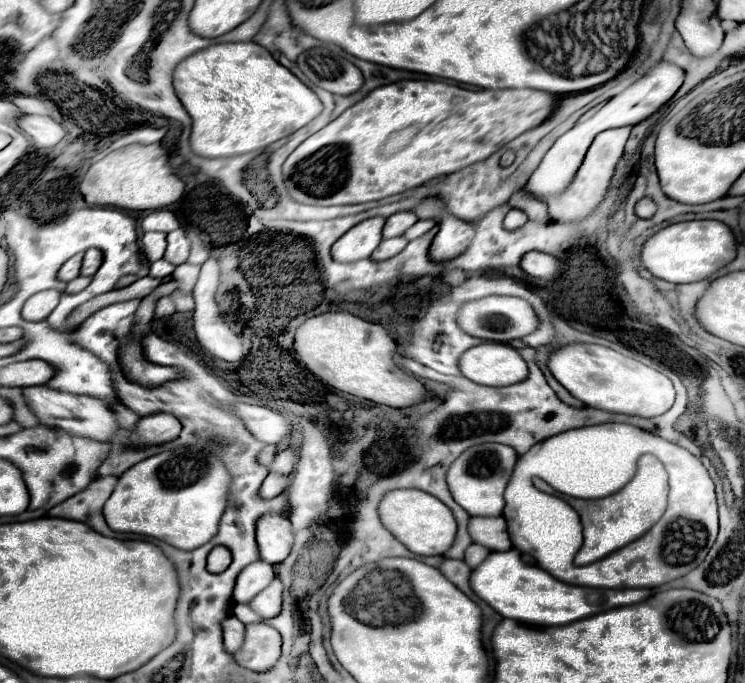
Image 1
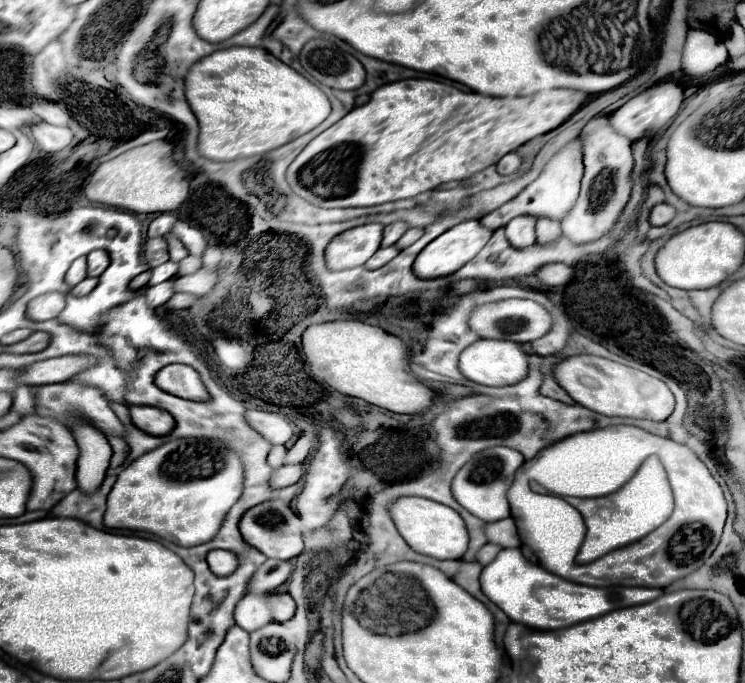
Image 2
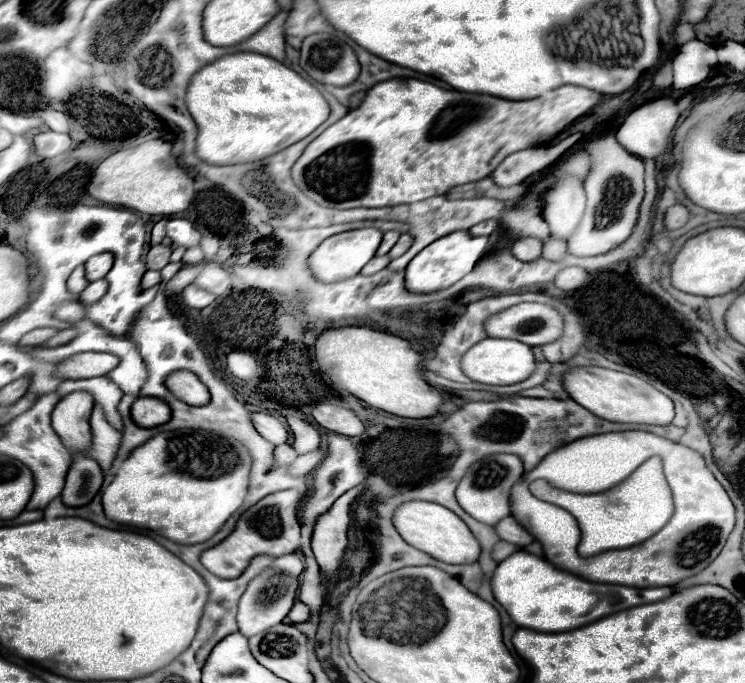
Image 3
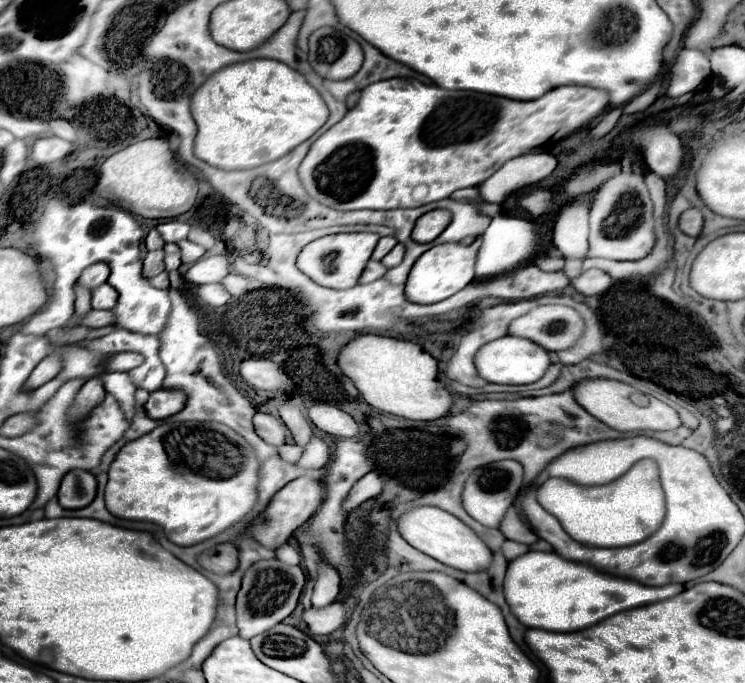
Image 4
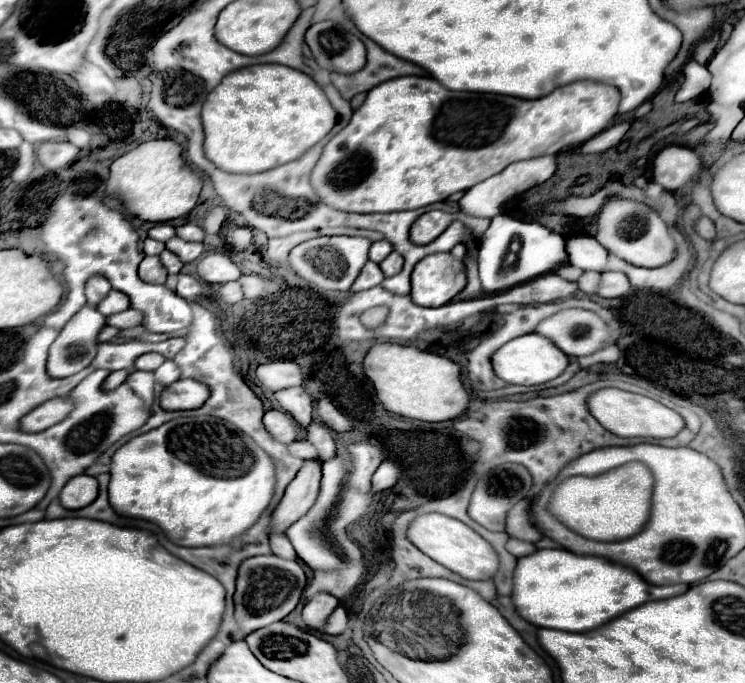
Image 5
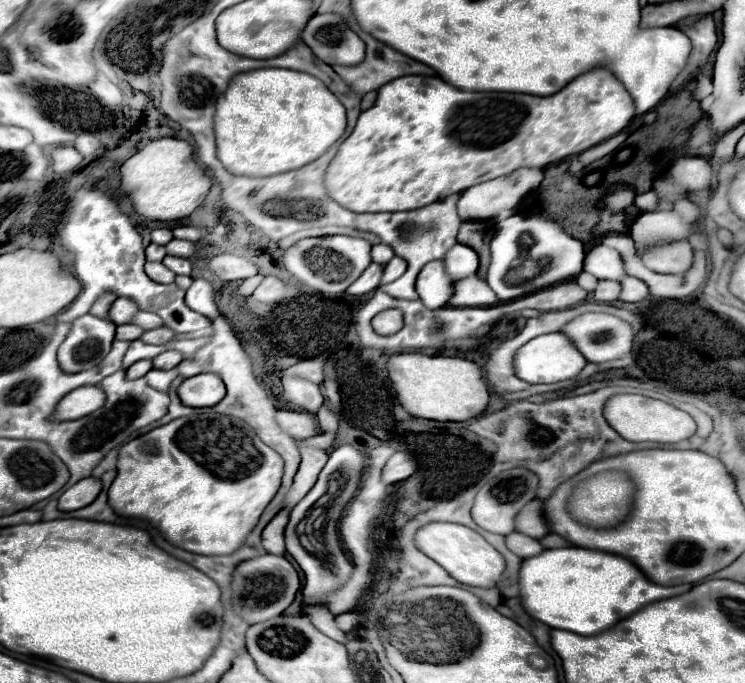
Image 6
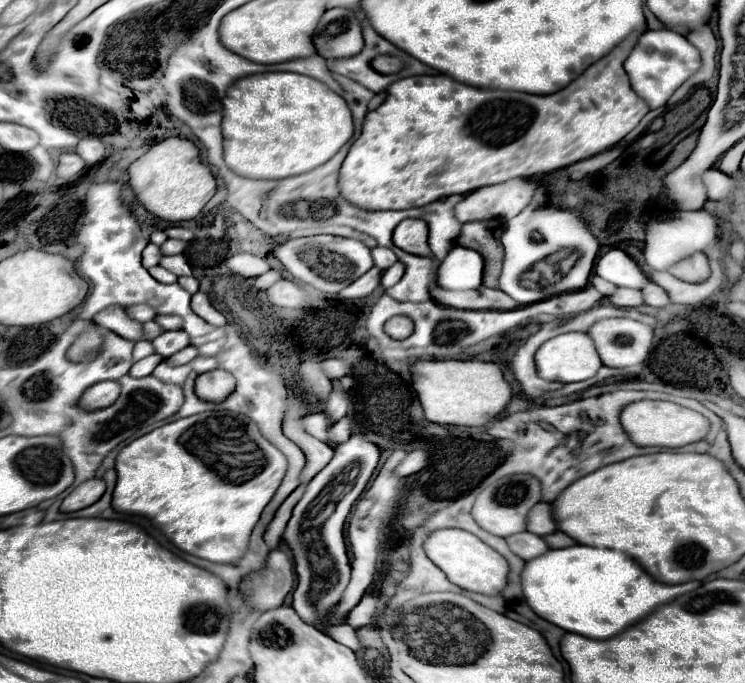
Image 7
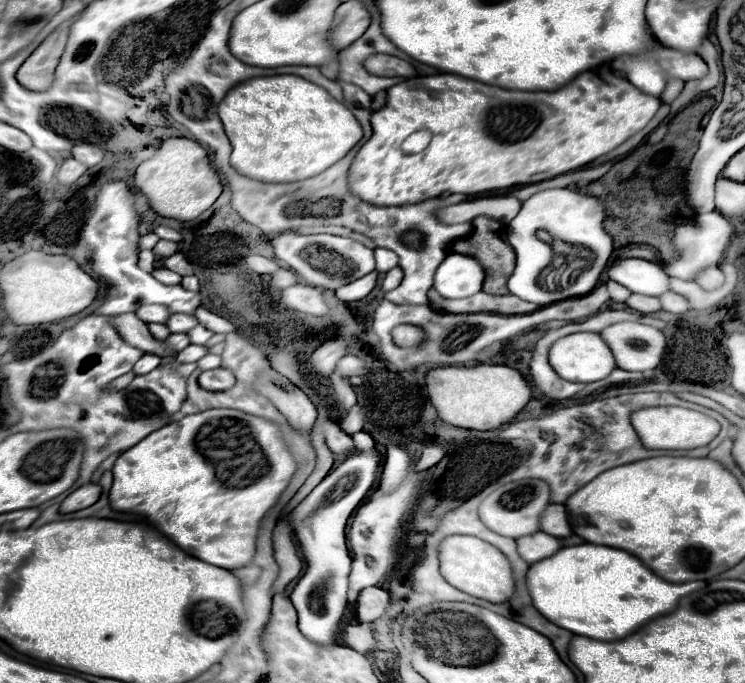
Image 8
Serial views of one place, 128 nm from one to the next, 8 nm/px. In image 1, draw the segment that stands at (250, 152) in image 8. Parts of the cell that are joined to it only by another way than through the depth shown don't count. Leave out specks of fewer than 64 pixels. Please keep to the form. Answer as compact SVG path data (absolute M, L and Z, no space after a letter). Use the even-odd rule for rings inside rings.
M256 42L214 44L188 56L174 70L174 88L192 116L192 152L204 158L262 152L322 112L320 98Z

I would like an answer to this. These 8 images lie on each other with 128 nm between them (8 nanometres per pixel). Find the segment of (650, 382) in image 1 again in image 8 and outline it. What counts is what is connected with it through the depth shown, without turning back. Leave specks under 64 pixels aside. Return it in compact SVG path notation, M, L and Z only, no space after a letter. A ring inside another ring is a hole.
M656 406L656 408L636 410L632 414L632 426L636 428L642 444L654 450L692 450L708 446L720 432L720 424L714 418L678 406Z

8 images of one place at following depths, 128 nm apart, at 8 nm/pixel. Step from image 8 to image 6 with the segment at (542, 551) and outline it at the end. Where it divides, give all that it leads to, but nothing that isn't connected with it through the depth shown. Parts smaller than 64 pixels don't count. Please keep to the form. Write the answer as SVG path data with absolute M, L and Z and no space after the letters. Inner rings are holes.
M512 532L510 536L506 536L506 544L508 548L518 554L520 552L520 558L530 558L530 556L538 556L538 552L542 552L542 544L526 534L520 534L520 532Z

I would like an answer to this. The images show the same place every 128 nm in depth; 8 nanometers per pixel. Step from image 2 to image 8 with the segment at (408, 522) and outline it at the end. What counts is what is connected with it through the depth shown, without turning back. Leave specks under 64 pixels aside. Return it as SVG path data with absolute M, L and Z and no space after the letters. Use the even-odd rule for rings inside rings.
M448 536L440 544L440 572L454 588L494 604L508 602L514 594L514 574L510 572L506 556L492 544L474 536Z

